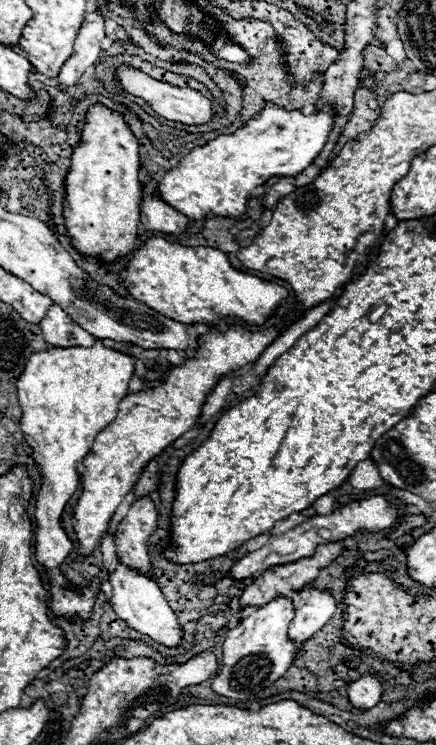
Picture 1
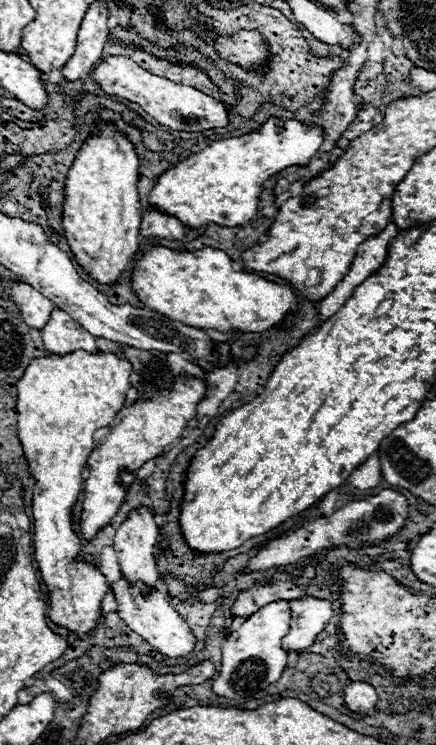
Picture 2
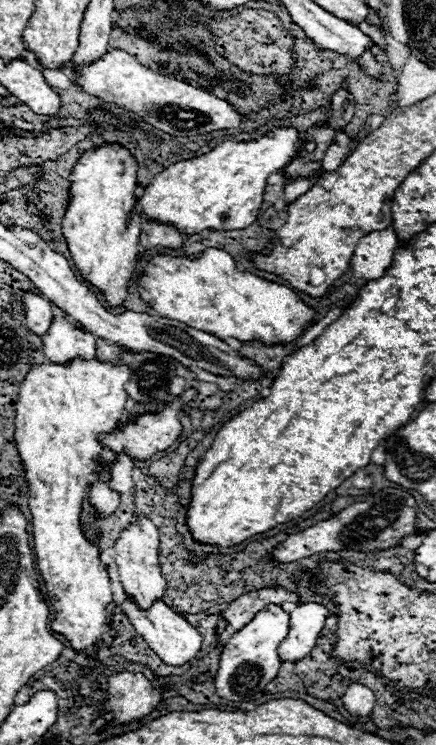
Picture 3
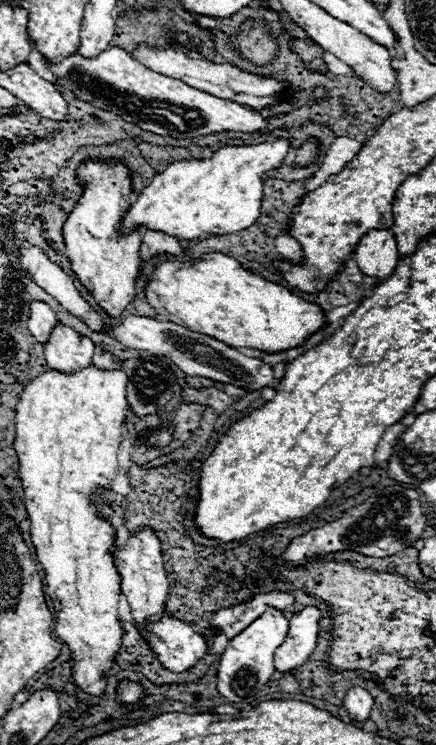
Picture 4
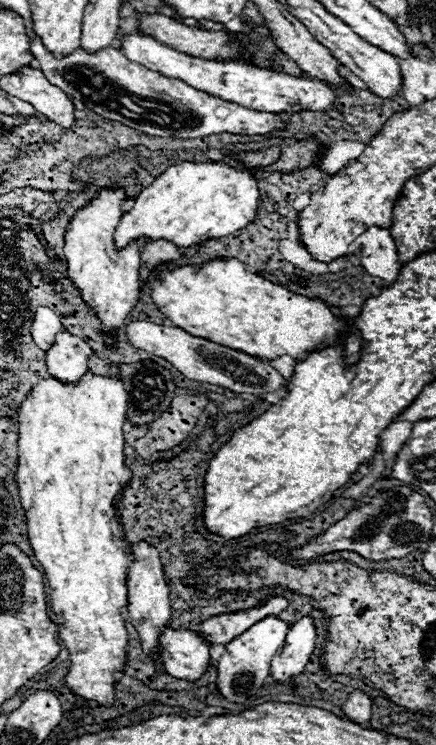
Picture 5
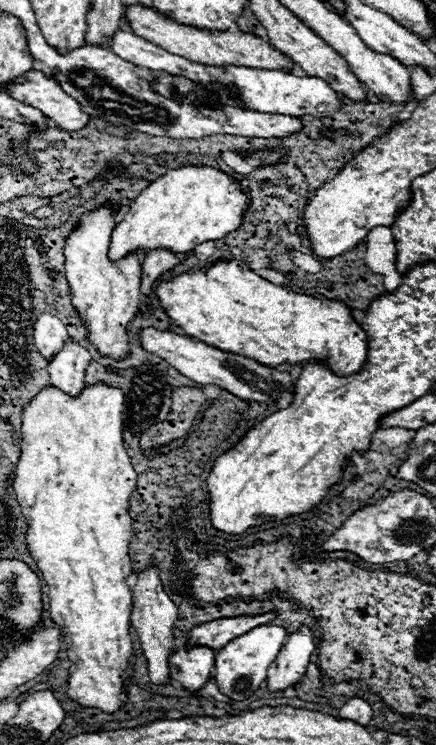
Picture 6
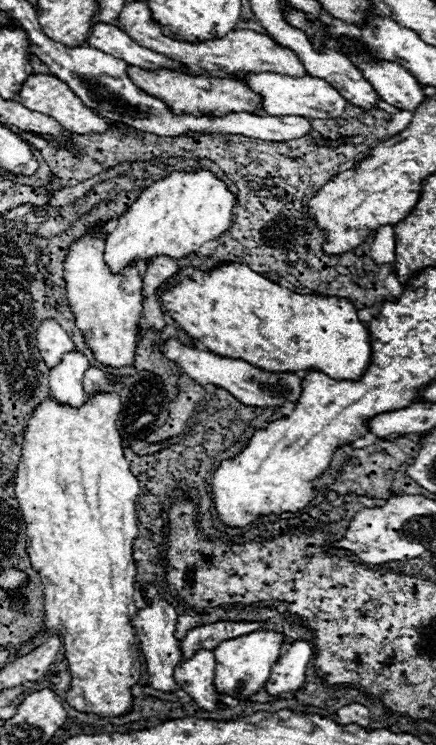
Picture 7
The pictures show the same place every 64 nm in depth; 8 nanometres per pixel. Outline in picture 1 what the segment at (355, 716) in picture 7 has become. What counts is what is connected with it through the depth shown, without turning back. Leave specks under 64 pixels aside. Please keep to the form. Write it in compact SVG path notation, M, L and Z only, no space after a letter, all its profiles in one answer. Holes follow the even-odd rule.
M362 676L354 680L348 688L348 702L358 710L370 710L380 702L382 696L382 684L376 676Z

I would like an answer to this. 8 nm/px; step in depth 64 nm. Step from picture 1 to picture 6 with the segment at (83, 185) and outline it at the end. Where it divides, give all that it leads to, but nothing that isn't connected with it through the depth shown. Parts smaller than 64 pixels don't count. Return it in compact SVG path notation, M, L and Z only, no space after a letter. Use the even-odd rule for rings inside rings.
M110 206L84 214L76 230L66 240L64 276L72 292L72 306L76 308L84 328L88 330L88 340L102 356L108 356L120 362L130 354L128 324L142 308L140 276L144 274L142 284L150 290L154 282L162 274L178 266L180 260L176 258L176 254L168 250L152 250L144 256L142 268L136 254L130 254L124 260L114 264L108 260L108 244L110 244L112 230L114 230L114 210L110 210Z

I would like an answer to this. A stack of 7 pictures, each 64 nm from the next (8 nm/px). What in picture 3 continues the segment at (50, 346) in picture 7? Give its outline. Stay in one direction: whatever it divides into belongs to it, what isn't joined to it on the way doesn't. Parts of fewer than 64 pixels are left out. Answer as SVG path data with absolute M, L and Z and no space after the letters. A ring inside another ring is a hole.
M26 294L24 306L26 306L26 326L36 336L44 336L44 332L48 332L52 320L54 320L56 308L52 306L52 302L48 302L46 298L36 296L36 294Z

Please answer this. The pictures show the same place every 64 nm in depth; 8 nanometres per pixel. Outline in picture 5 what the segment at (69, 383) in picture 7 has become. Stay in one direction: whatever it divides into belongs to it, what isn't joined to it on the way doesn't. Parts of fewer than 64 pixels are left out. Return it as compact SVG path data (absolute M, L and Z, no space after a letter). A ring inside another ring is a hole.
M66 330L56 336L56 344L46 354L48 374L56 376L62 384L74 384L88 372L88 358L92 356L90 346L78 338L68 334Z

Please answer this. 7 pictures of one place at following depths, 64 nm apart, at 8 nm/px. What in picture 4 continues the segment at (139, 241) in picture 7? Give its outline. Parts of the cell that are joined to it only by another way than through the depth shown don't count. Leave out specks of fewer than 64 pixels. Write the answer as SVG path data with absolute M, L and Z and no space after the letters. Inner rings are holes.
M276 138L258 146L224 146L206 160L182 160L170 164L140 192L140 198L124 216L120 236L144 226L182 240L196 240L202 234L232 234L256 222L262 204L262 174L282 164L290 142Z

